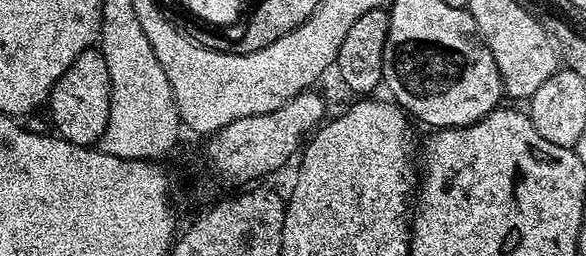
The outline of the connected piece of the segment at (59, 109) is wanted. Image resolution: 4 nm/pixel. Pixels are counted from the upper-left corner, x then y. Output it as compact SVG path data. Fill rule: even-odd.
M96 48L83 50L74 64L62 72L48 94L46 110L52 113L51 121L56 121L55 133L75 146L95 147L106 132L106 124L110 120L111 91L110 72L103 54Z

